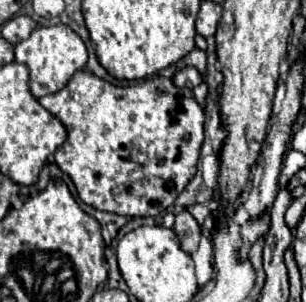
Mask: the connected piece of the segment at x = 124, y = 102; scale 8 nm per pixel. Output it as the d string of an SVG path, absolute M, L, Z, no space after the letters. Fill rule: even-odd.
M79 70L63 90L43 96L39 104L49 110L69 134L55 150L55 164L73 180L79 198L97 210L157 218L175 202L197 172L203 144L203 108L195 102L191 90L177 88L171 78L155 76L133 86L115 86L87 70Z

